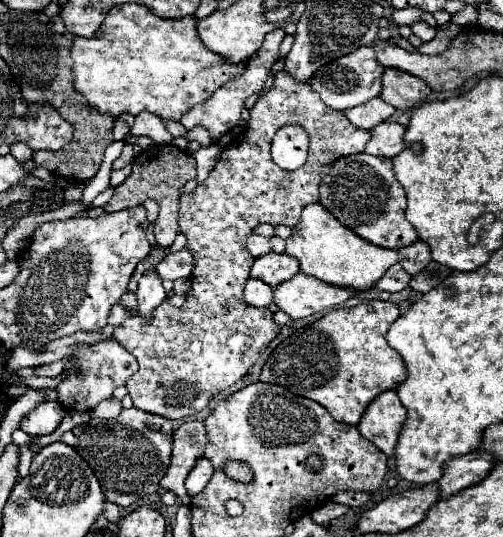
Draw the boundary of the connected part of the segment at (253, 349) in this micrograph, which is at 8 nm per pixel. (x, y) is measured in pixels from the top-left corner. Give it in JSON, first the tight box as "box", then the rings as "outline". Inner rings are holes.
{"box":[114,70,368,420],"outline":[[[280,70],[274,76],[270,90],[256,100],[250,110],[250,122],[246,130],[234,138],[220,154],[216,166],[208,174],[206,182],[198,184],[194,192],[180,198],[180,230],[188,238],[188,248],[196,256],[196,268],[190,276],[192,288],[188,292],[186,302],[180,308],[174,308],[168,300],[164,300],[154,312],[154,322],[146,324],[142,318],[132,316],[122,322],[114,330],[114,338],[136,356],[140,370],[126,382],[128,394],[136,408],[164,416],[168,420],[182,420],[192,416],[208,406],[208,402],[234,382],[238,382],[248,370],[256,364],[264,348],[272,342],[272,338],[280,332],[280,326],[274,324],[272,312],[268,308],[252,308],[244,302],[244,286],[250,278],[250,266],[254,258],[244,248],[246,236],[254,226],[268,222],[272,226],[286,224],[294,226],[300,218],[300,212],[306,204],[318,202],[318,184],[322,178],[322,166],[334,162],[334,158],[350,156],[356,152],[364,152],[364,144],[368,142],[368,132],[350,126],[344,112],[328,108],[318,92],[310,88],[308,82],[298,82],[290,72]],[[284,124],[300,124],[310,136],[308,160],[298,170],[282,170],[270,158],[270,142],[274,132]]]}

